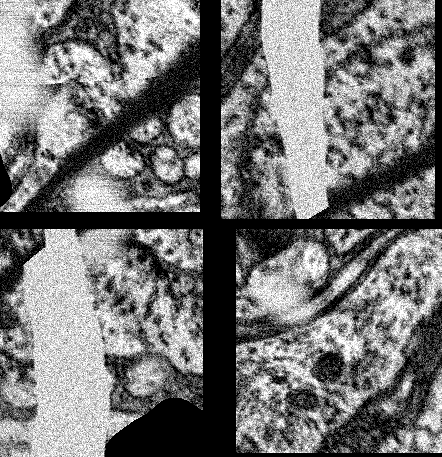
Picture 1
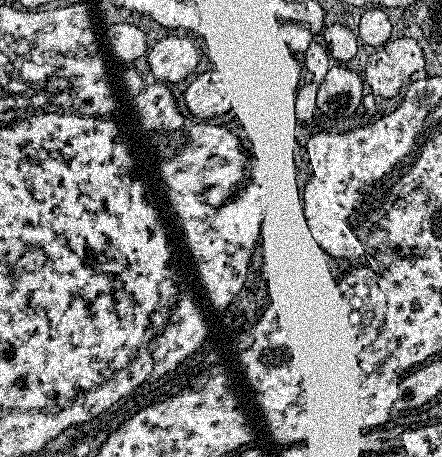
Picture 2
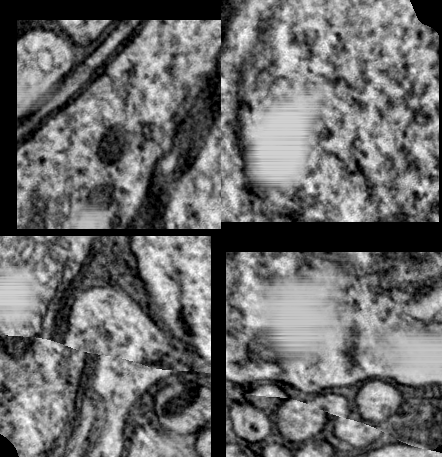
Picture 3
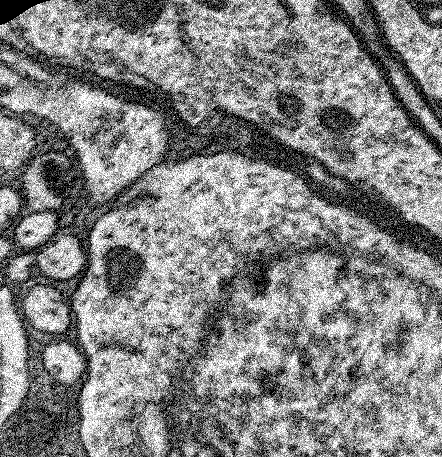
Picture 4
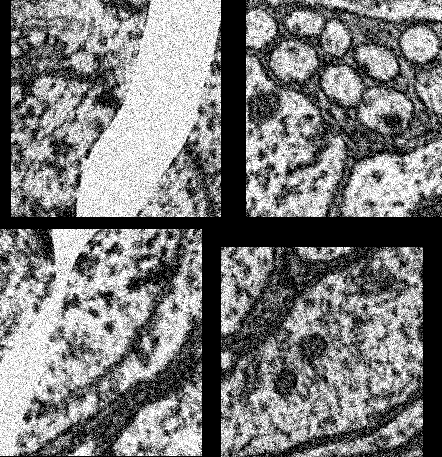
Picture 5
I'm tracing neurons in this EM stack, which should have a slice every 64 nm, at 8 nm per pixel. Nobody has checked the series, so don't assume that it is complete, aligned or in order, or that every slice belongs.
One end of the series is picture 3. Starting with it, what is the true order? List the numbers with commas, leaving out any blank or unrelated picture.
3, 4, 1, 2, 5

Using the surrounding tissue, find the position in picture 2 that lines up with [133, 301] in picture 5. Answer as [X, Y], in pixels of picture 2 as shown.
[156, 309]

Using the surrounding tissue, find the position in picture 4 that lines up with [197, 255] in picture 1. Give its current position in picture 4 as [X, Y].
[200, 407]

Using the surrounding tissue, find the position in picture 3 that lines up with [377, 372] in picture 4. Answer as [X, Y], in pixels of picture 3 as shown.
[331, 57]

